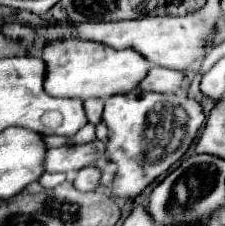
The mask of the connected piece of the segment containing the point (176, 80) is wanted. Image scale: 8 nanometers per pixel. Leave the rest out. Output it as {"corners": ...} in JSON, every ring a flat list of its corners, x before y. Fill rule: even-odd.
{"corners":[[152,67,146,77,140,79,138,87,144,91,158,91,158,93,174,93,176,87,182,85,184,73,166,69,166,67]]}

